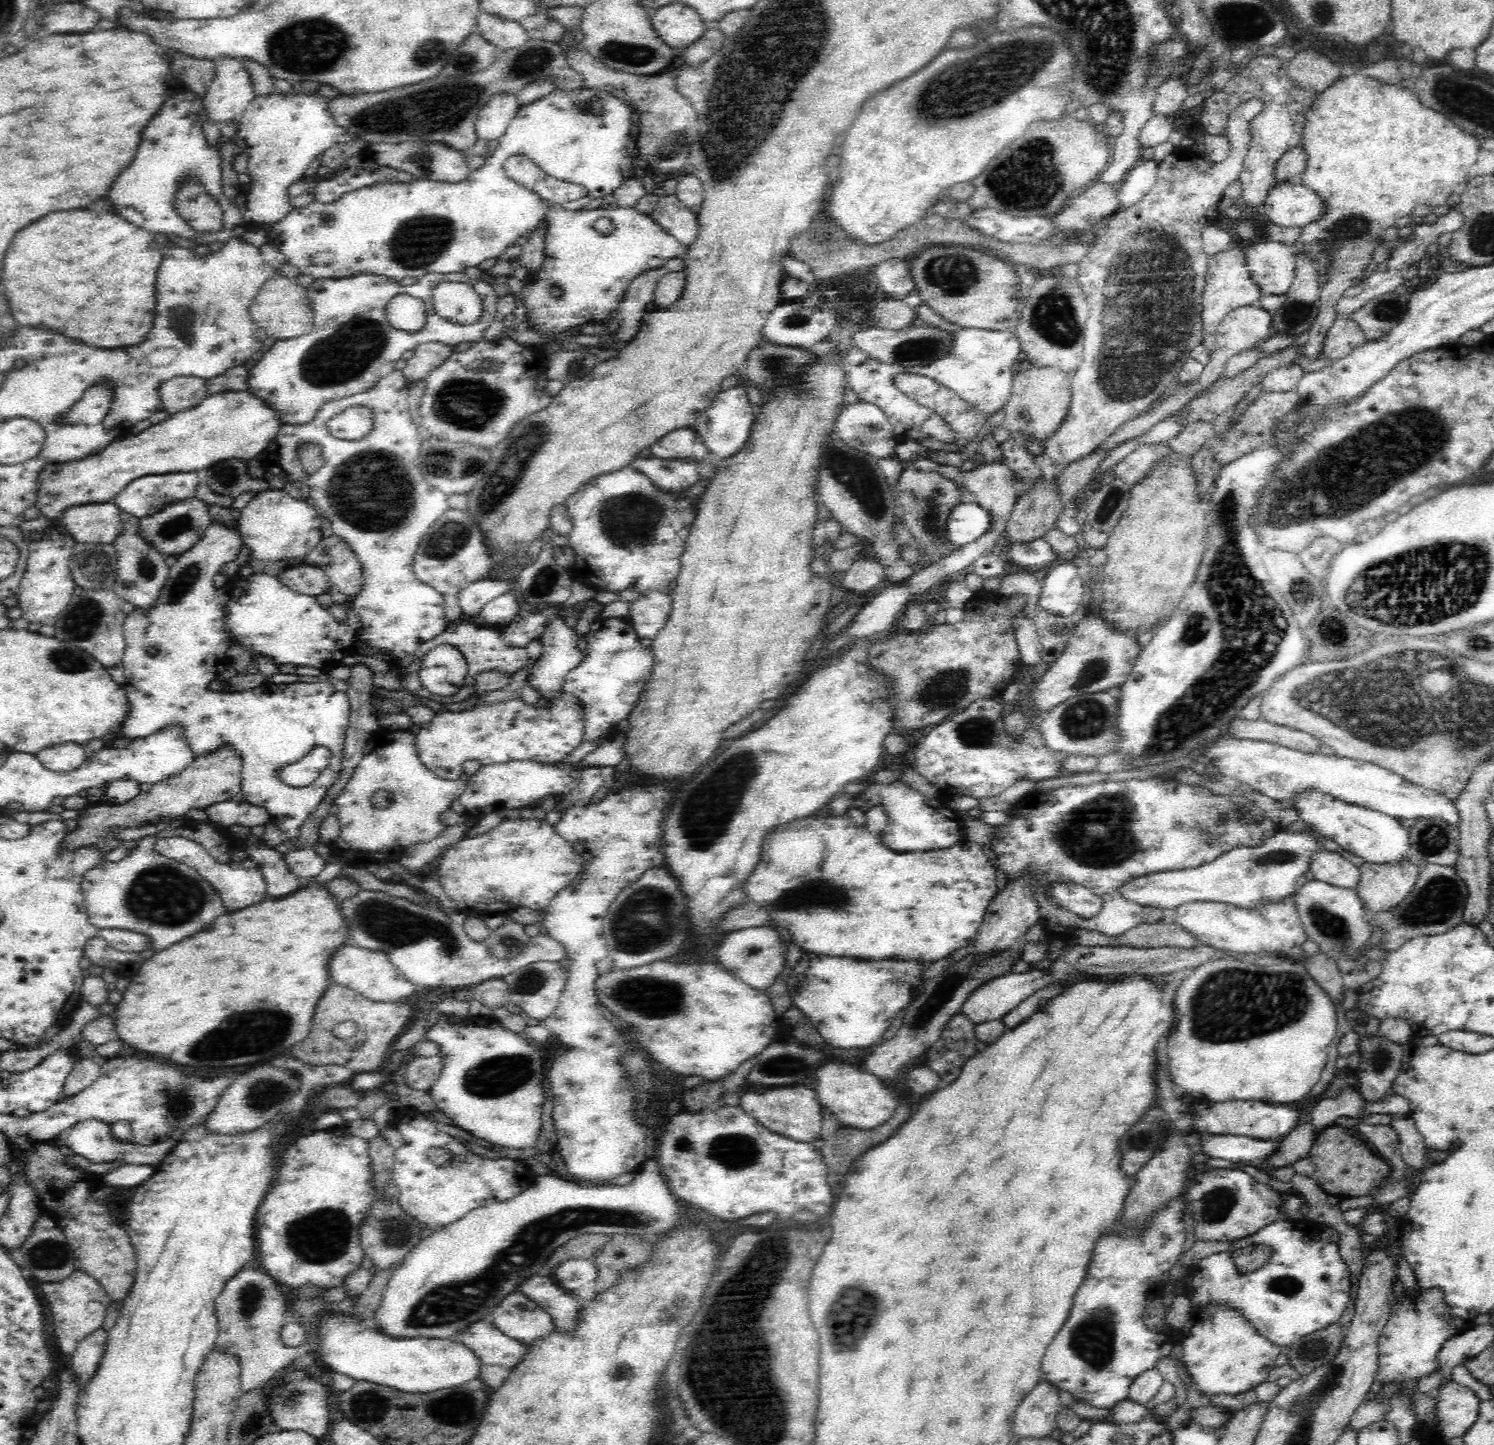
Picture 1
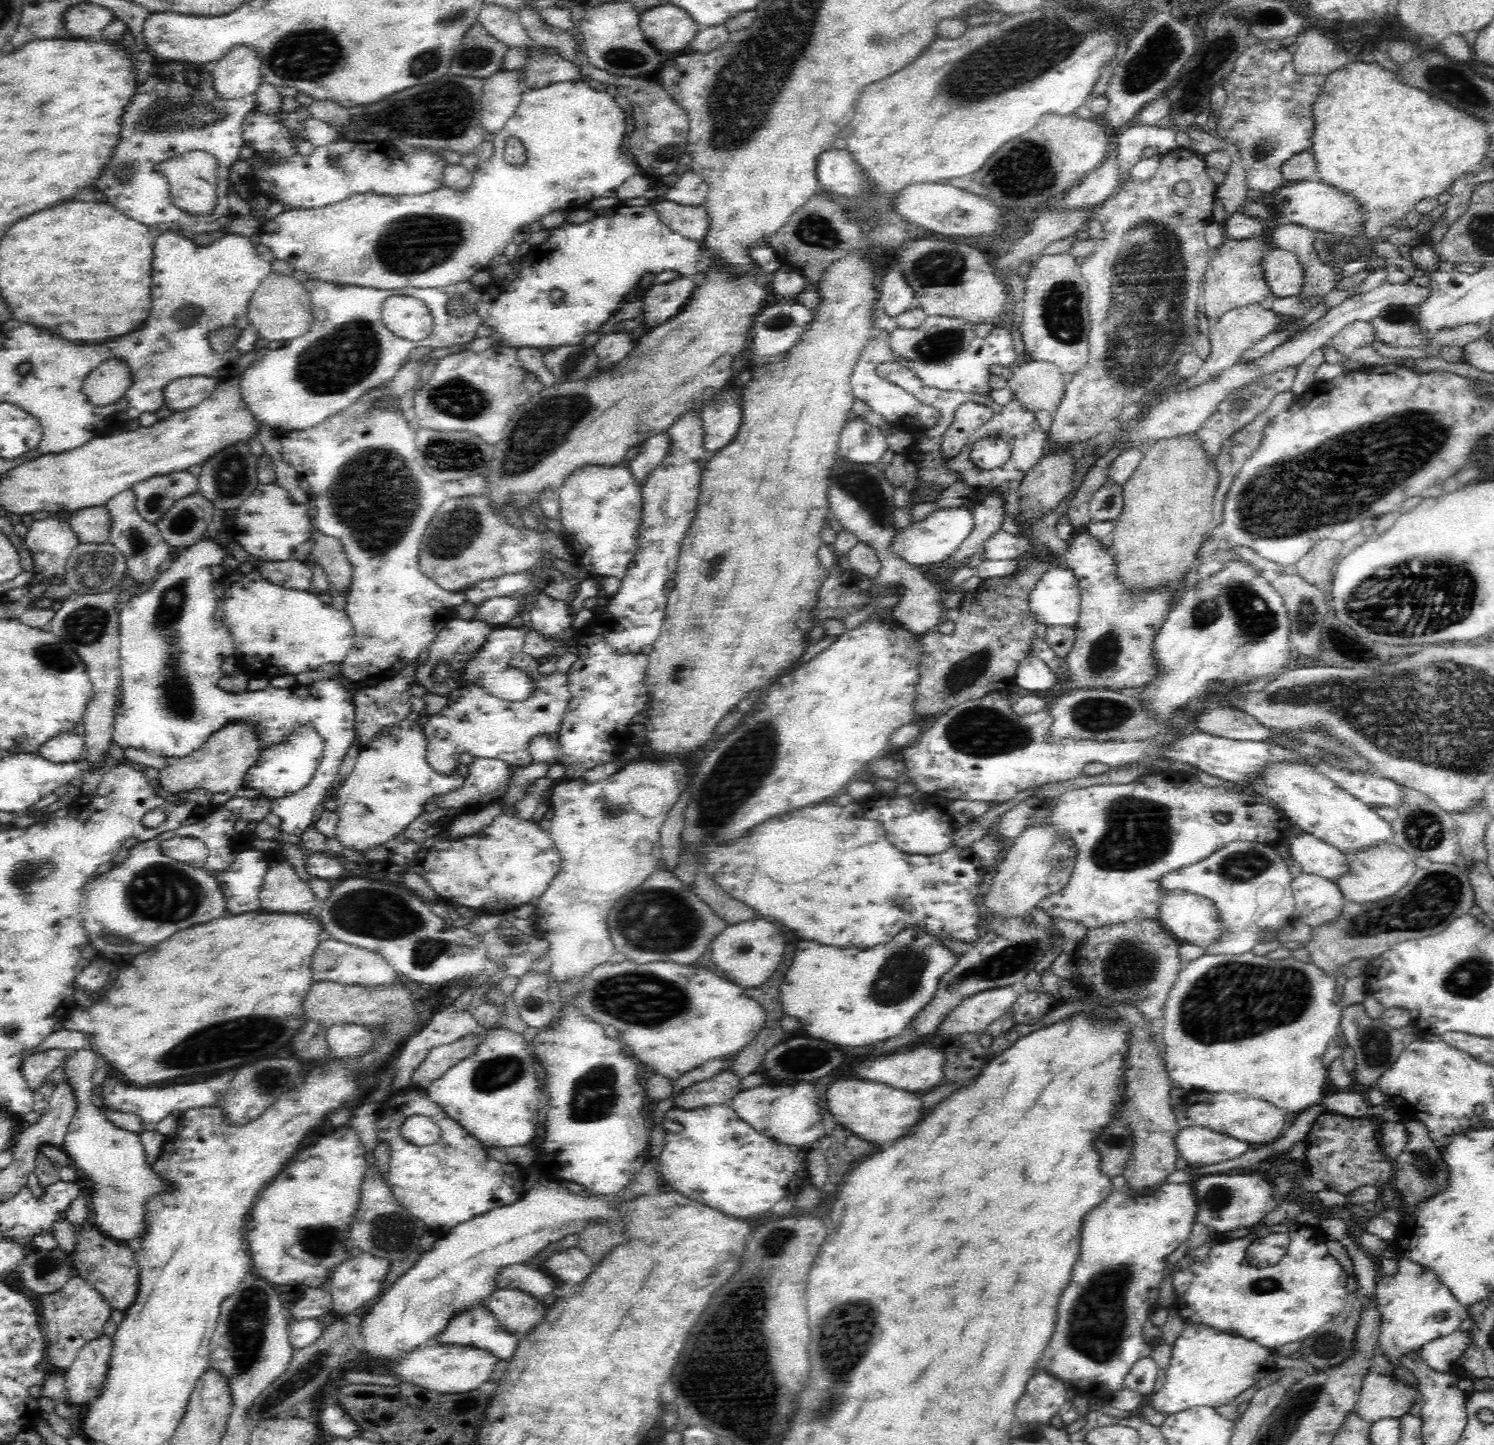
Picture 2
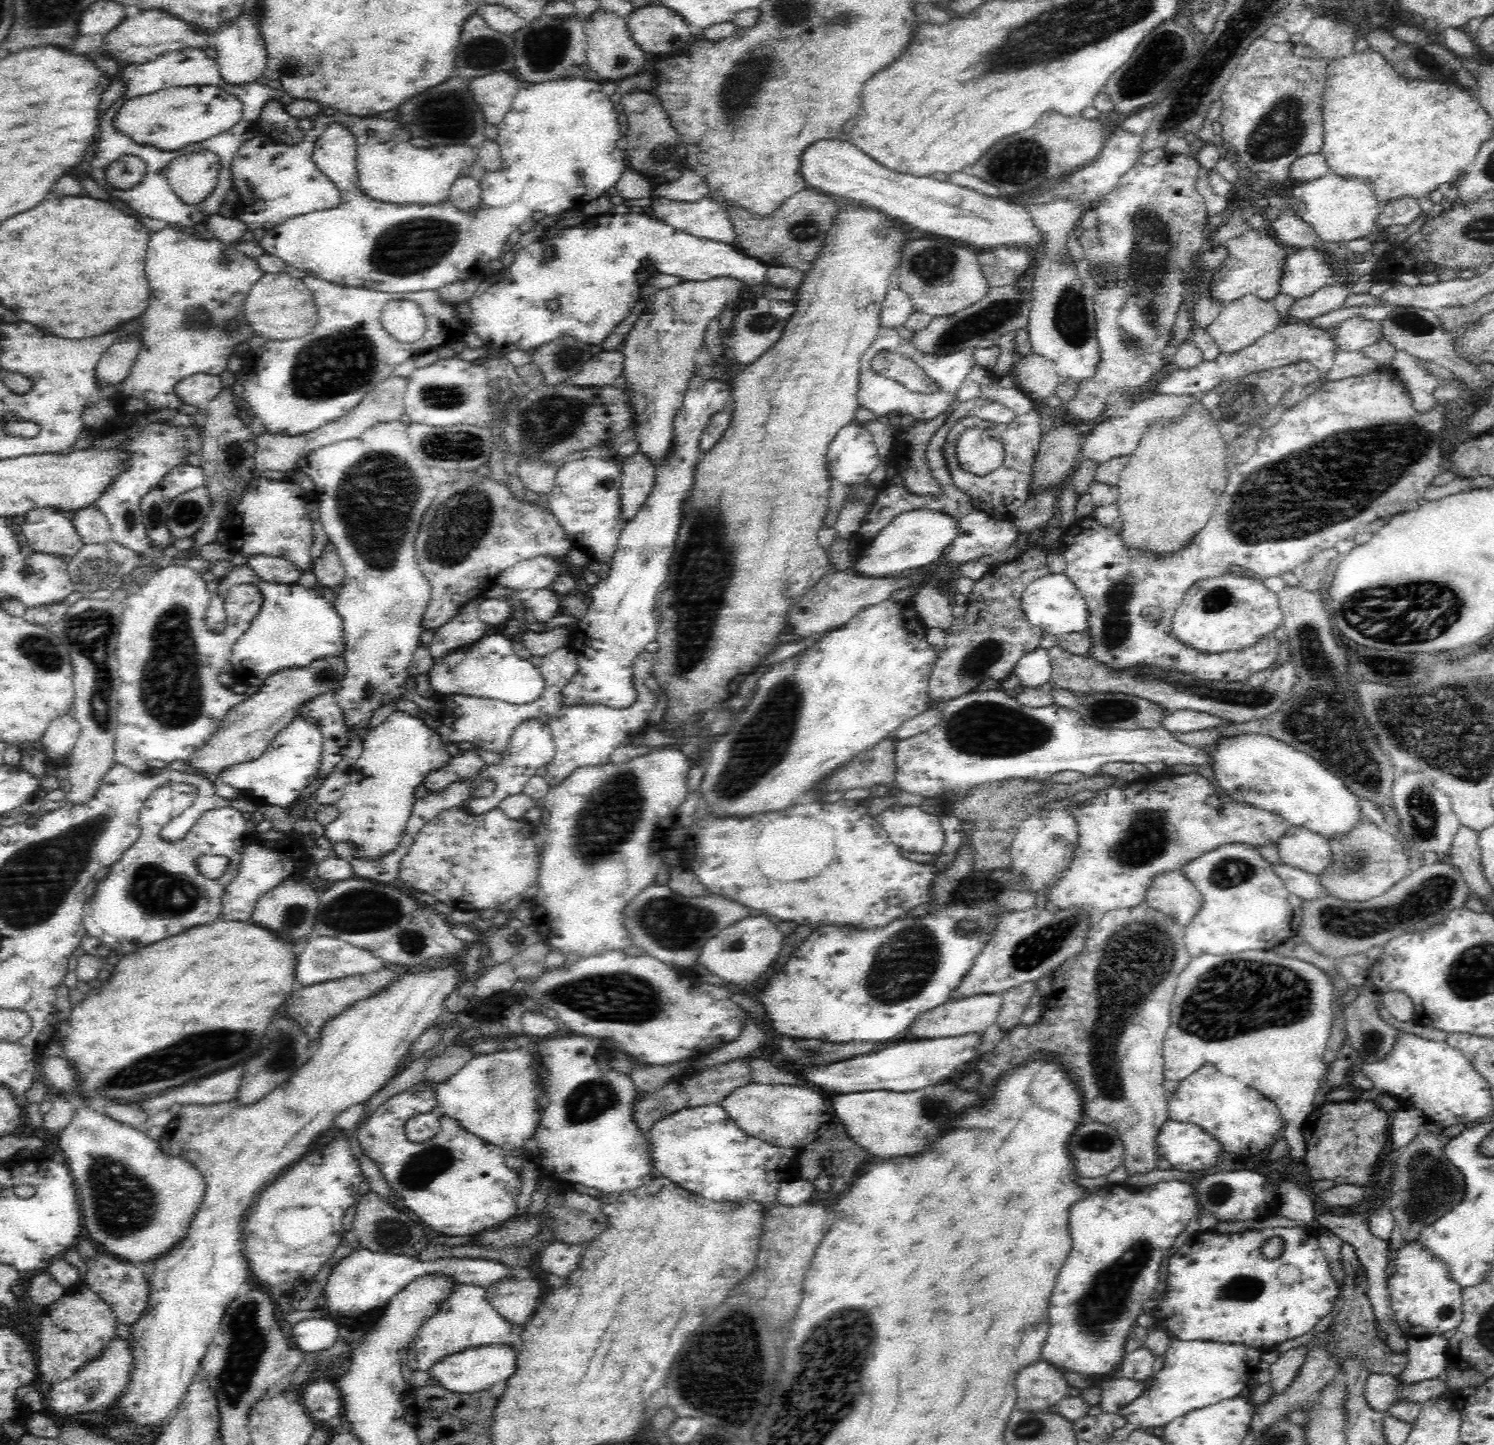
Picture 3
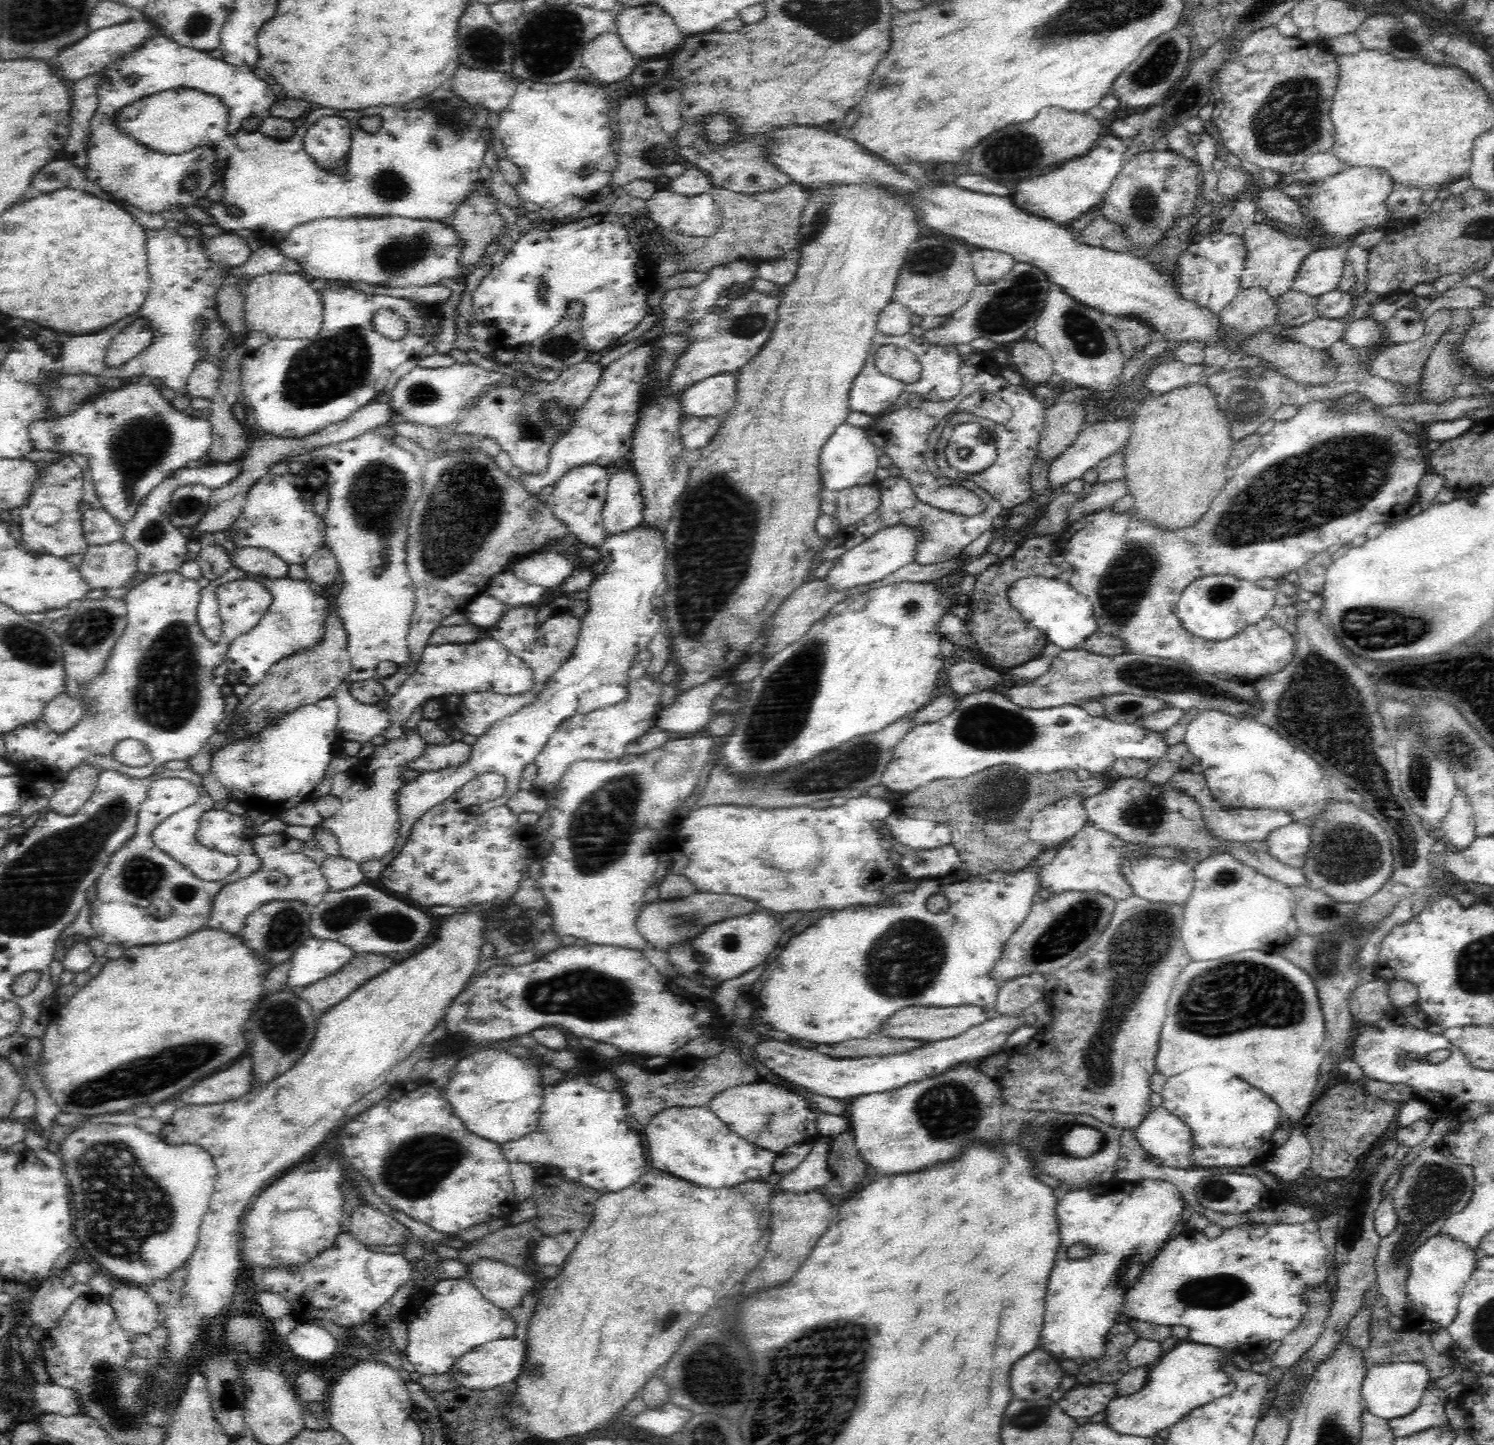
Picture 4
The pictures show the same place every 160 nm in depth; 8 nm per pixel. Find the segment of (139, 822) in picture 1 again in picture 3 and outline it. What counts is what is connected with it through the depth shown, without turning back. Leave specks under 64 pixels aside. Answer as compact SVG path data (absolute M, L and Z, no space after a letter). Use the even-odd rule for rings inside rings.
M338 654L338 656L326 656L326 658L315 660L312 664L304 666L304 668L282 668L282 670L274 671L262 680L260 683L262 688L258 692L246 697L228 711L226 718L222 721L222 726L206 741L202 748L192 754L192 758L187 761L189 762L189 768L184 771L196 773L200 776L217 774L225 766L243 763L260 756L280 730L284 730L286 725L289 725L298 716L302 706L306 706L314 698L324 696L324 694L336 690L337 684L342 682L348 670L345 657L343 654Z

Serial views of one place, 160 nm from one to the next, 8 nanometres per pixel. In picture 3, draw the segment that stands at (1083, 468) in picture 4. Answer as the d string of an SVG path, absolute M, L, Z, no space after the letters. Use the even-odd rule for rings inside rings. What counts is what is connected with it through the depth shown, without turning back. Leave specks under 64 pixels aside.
M1153 394L1144 400L1134 399L1132 406L1128 408L1126 414L1121 417L1111 416L1100 423L1096 423L1096 426L1082 438L1083 441L1079 446L1074 467L1084 462L1093 462L1099 465L1114 457L1129 456L1136 450L1139 438L1147 429L1148 425L1151 425L1154 421L1161 421L1162 419L1177 419L1192 401L1200 399L1200 397L1201 395L1194 396L1192 394L1180 394L1178 396Z

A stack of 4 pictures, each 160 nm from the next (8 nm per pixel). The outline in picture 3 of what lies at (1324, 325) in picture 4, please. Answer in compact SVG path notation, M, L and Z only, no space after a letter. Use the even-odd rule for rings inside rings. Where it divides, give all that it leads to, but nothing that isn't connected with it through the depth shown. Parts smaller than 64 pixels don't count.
M1307 320L1303 322L1284 321L1278 325L1276 330L1264 334L1250 346L1233 353L1222 353L1218 358L1202 361L1192 368L1178 368L1178 370L1170 372L1164 380L1158 382L1158 386L1154 388L1154 394L1169 394L1170 396L1192 394L1197 396L1213 389L1223 380L1240 378L1251 372L1270 370L1300 360L1309 361L1312 366L1320 369L1320 371L1328 372L1333 367L1334 358L1336 358L1336 352L1338 351L1338 343L1334 338L1333 329L1313 326Z

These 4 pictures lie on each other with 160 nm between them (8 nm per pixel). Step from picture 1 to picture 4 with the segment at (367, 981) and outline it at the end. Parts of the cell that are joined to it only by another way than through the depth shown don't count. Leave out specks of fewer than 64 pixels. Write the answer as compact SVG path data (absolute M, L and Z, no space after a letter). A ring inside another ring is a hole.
M310 938L299 946L291 956L292 966L288 971L288 982L286 986L305 987L327 976L334 974L341 966L344 966L350 957L356 952L336 941Z

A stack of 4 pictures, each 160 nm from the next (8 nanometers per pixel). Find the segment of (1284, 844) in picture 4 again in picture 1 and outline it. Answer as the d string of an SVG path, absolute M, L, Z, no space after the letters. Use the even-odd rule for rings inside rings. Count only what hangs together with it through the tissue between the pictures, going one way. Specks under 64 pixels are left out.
M1324 848L1314 851L1309 857L1310 877L1350 889L1357 885L1359 868L1342 854Z

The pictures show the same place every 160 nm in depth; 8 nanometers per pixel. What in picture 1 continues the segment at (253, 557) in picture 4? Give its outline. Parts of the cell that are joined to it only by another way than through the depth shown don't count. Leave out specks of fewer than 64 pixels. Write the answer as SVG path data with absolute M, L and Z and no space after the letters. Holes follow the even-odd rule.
M301 564L287 568L280 571L276 577L282 585L298 594L317 597L335 590L325 572L312 565Z

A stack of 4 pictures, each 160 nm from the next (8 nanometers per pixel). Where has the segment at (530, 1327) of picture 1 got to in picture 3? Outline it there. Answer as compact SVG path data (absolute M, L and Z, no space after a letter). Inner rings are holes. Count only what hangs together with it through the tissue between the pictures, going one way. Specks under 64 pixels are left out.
M508 1276L485 1289L490 1304L505 1319L512 1324L524 1326L542 1297L540 1284L542 1282L536 1278Z

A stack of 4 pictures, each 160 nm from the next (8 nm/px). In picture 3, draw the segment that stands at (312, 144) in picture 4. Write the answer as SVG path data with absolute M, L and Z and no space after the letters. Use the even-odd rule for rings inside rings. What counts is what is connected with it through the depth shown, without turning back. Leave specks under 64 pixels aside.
M576 76L540 83L519 80L512 108L498 124L496 141L500 144L503 167L497 171L487 171L481 179L484 208L476 212L459 212L449 200L436 206L420 204L408 208L386 206L384 202L363 196L360 192L354 134L346 125L334 121L315 138L312 158L325 179L333 181L341 192L342 204L338 208L288 218L274 230L266 230L258 243L264 252L278 256L286 265L300 268L307 275L348 287L364 286L370 290L410 296L468 280L488 262L500 258L502 246L509 235L530 219L533 212L559 214L581 209L584 204L604 196L607 190L616 186L627 164L625 151L618 148L623 146L624 136L620 136L623 128L618 128L618 122L622 120L618 120L612 100L602 94L601 88L600 83Z

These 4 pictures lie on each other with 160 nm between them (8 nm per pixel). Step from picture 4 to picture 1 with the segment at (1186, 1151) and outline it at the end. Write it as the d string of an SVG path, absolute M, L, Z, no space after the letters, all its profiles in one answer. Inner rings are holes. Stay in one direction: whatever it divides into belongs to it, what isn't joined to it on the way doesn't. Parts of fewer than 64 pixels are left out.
M1202 1133L1204 1156L1222 1158L1233 1163L1252 1165L1262 1162L1275 1148L1276 1141L1260 1141L1248 1136L1234 1134Z

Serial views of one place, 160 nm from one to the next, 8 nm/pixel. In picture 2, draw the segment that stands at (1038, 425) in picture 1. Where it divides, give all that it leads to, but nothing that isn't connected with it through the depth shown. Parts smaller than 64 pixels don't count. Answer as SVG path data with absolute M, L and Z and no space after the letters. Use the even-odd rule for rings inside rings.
M1028 359L1022 366L1011 368L1008 375L1007 388L1030 411L1052 413L1062 400L1064 374L1054 363Z

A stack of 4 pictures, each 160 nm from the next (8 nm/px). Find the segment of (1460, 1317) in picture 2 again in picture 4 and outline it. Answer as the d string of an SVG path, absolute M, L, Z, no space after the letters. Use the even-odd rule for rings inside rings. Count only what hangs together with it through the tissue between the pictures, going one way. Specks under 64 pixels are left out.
M1436 1233L1416 1248L1408 1264L1406 1285L1414 1305L1415 1317L1411 1321L1415 1329L1432 1333L1440 1328L1447 1328L1458 1312L1463 1290L1474 1272L1478 1259L1476 1254L1472 1245L1446 1233Z

